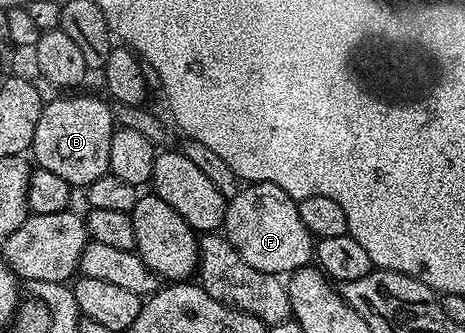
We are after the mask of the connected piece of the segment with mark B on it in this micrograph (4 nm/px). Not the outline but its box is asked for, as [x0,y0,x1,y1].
[30,92,117,188]

